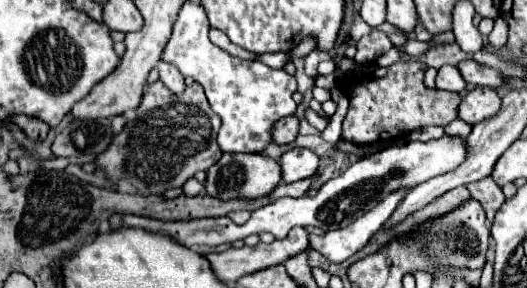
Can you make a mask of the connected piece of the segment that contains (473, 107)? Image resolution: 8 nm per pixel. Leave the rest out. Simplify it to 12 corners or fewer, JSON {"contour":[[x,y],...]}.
{"contour":[[474,87],[458,107],[458,117],[476,125],[500,109],[500,95]]}

